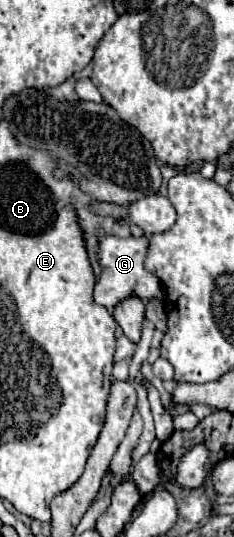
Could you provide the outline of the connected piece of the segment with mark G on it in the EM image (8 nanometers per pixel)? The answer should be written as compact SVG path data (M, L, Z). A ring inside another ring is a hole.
M107 236L101 240L99 262L103 266L103 274L99 276L99 280L95 284L95 294L93 294L97 304L105 306L111 312L119 300L127 300L131 296L139 296L141 300L157 298L159 302L165 302L165 292L163 292L161 280L153 272L147 272L147 268L145 268L147 244L149 244L147 236L141 236L141 238Z

